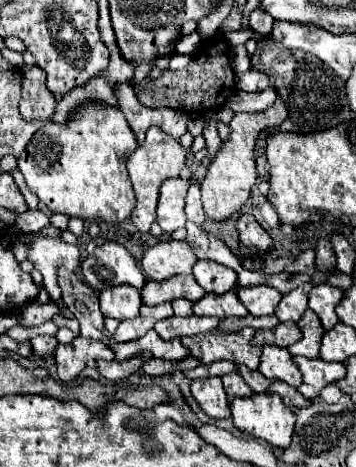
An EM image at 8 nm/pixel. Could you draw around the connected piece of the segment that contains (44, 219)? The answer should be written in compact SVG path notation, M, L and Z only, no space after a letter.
M25 211L21 215L17 215L17 227L21 231L41 231L45 227L49 227L49 217L43 211Z

